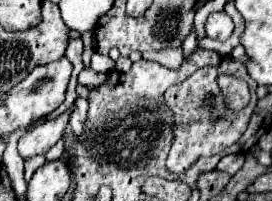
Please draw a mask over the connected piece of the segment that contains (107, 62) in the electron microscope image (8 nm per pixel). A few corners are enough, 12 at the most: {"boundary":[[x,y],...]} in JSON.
{"boundary":[[92,54],[90,68],[94,72],[108,74],[114,70],[110,56]]}

